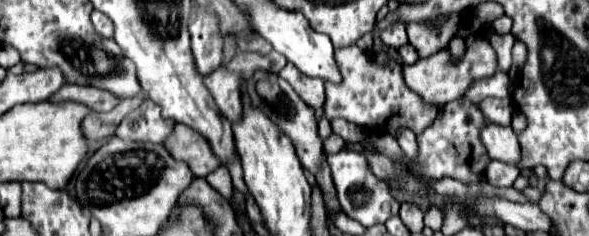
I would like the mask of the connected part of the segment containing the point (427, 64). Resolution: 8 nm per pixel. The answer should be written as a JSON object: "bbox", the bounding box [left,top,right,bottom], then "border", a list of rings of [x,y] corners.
{"bbox":[403,33,497,105],"border":[[[478,33],[470,34],[465,39],[466,52],[463,57],[453,57],[449,53],[449,49],[441,49],[439,53],[427,57],[427,59],[419,59],[413,65],[405,65],[403,67],[403,75],[405,75],[405,83],[409,89],[413,89],[415,93],[419,93],[423,97],[423,101],[437,105],[445,105],[453,99],[459,99],[465,95],[465,91],[471,87],[471,83],[475,83],[481,77],[493,75],[497,71],[497,54],[489,41]]]}

